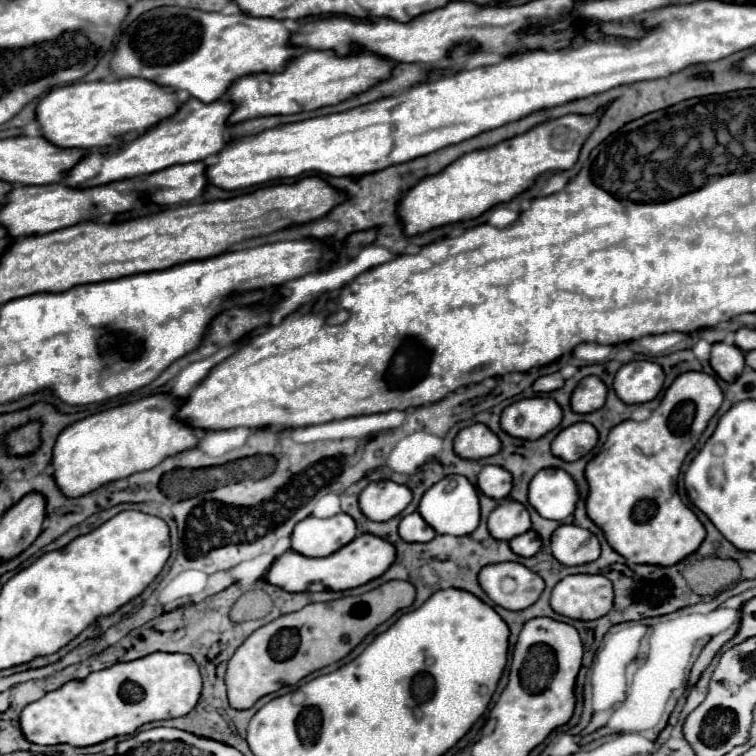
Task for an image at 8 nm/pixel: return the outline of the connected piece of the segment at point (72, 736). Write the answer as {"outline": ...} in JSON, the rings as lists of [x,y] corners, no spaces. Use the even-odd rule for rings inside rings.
{"outline":[[[156,651],[144,659],[116,663],[104,671],[94,671],[82,681],[68,681],[64,687],[50,691],[24,707],[20,727],[24,737],[38,745],[96,745],[110,737],[132,735],[144,723],[190,713],[200,699],[200,689],[200,669],[190,655]]]}

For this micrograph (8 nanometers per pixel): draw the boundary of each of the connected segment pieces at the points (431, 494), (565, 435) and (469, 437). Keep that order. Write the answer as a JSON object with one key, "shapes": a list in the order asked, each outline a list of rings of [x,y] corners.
{"shapes":[[[[448,475],[442,481],[438,481],[436,485],[432,485],[418,507],[418,513],[422,515],[422,519],[440,535],[468,535],[472,533],[478,523],[480,523],[480,505],[478,505],[478,493],[474,489],[474,485],[462,477],[462,475]]],[[[576,423],[558,433],[552,441],[552,455],[562,461],[578,461],[584,457],[598,441],[598,433],[590,423]]],[[[482,423],[464,427],[454,439],[454,453],[462,459],[484,459],[500,451],[498,437]]]]}

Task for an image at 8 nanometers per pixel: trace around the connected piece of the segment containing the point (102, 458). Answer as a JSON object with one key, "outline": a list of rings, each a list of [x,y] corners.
{"outline":[[[156,393],[94,413],[68,425],[54,445],[52,467],[56,485],[66,497],[80,497],[110,481],[152,469],[166,457],[194,449],[208,431],[184,427],[184,423],[176,419],[180,403],[184,403],[184,397],[168,397],[164,393]]]}

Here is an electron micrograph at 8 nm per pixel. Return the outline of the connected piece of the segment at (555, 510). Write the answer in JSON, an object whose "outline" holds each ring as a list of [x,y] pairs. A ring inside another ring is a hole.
{"outline":[[[564,469],[538,471],[528,489],[528,503],[544,519],[566,519],[572,515],[576,499],[576,483]]]}

